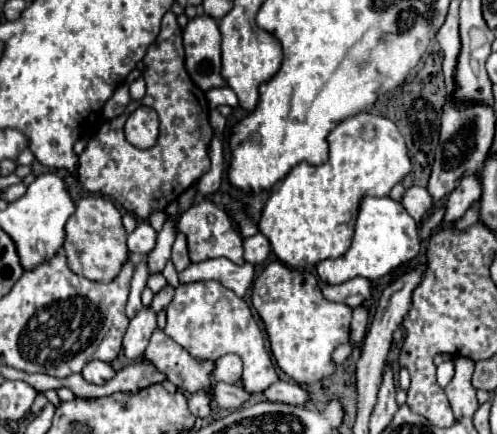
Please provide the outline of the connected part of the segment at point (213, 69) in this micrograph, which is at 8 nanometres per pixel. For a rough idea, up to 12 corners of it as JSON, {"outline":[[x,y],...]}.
{"outline":[[195,17],[183,31],[193,83],[223,87],[215,19]]}

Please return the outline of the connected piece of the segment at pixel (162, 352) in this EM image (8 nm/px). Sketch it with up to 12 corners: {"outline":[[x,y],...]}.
{"outline":[[159,328],[143,359],[181,391],[207,393],[213,363],[199,363]]}

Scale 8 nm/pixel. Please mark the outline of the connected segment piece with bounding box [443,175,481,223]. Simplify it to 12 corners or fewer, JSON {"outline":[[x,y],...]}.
{"outline":[[465,177],[447,197],[443,223],[465,215],[481,199],[481,181]]}

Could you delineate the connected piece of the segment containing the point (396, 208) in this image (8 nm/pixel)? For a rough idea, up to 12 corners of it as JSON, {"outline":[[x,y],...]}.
{"outline":[[365,197],[353,243],[317,265],[329,285],[381,279],[419,253],[419,229],[389,197]]}

